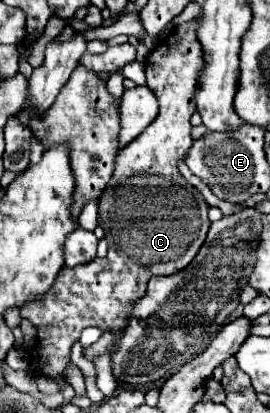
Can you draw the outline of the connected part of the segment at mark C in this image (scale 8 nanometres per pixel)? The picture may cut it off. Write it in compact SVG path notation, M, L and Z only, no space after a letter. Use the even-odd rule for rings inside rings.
M192 20L176 26L162 40L162 44L158 44L146 58L144 70L148 88L154 90L160 104L160 112L156 120L136 140L132 140L126 148L120 150L120 154L116 156L116 170L98 200L98 224L104 228L108 256L94 258L92 262L74 268L64 266L64 270L60 270L60 274L56 276L52 290L48 290L48 294L44 294L40 302L32 302L32 306L24 306L24 310L20 310L20 316L30 320L38 328L38 342L30 354L32 364L36 364L36 370L40 370L44 376L54 378L58 384L66 384L64 370L70 362L70 350L80 340L80 332L84 328L96 326L100 330L120 334L128 324L132 306L146 294L148 280L154 276L168 276L184 270L194 260L206 240L210 228L208 204L204 196L184 180L176 166L178 160L182 160L188 148L192 146L190 114L196 110L196 76L200 76L202 68L202 46L196 38L196 28L198 22Z

